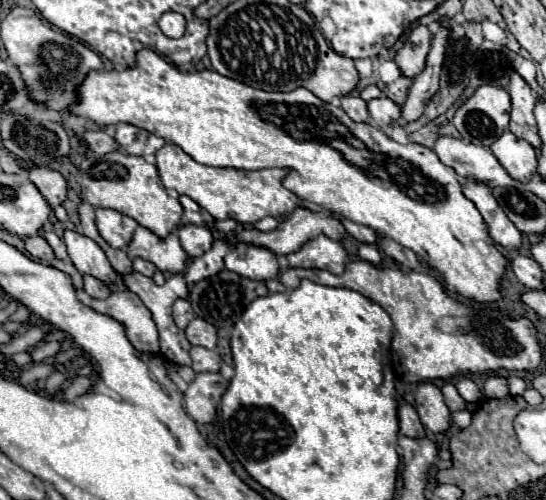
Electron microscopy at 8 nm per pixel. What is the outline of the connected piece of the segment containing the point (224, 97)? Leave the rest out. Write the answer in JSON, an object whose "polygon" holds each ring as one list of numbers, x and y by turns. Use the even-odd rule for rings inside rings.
{"polygon":[[141,49,135,53,133,67,123,71,89,71,89,75,77,87,75,103,65,111,73,113,75,117,89,119,99,127,117,123,141,127,165,139,167,143,181,147,189,157,203,165,237,167,249,171,283,167,289,171,283,179,285,189,309,203,343,215,355,223,367,225,415,251,423,261,427,261,445,277,449,291,481,303,501,299,497,289,507,259,493,245,477,207,461,193,455,171,443,165,431,149,417,143,399,145,369,123,351,121,341,107,323,103,303,87,291,93,267,93,209,69,195,73,177,71,177,67,167,63,153,49]]}

